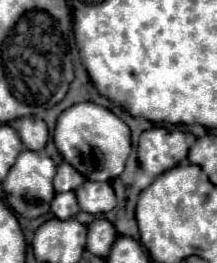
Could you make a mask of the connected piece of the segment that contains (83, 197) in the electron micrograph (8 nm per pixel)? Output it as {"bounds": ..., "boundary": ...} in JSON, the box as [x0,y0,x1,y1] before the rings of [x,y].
{"bounds":[76,181,116,215],"boundary":[[[86,181],[76,189],[76,199],[80,209],[92,215],[102,215],[116,207],[116,195],[110,183],[98,185],[94,181]]]}

